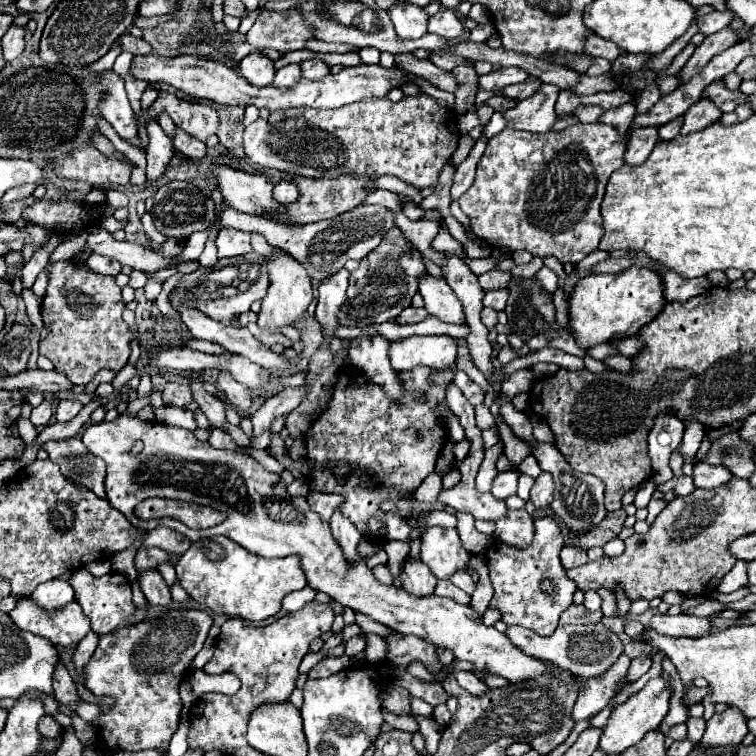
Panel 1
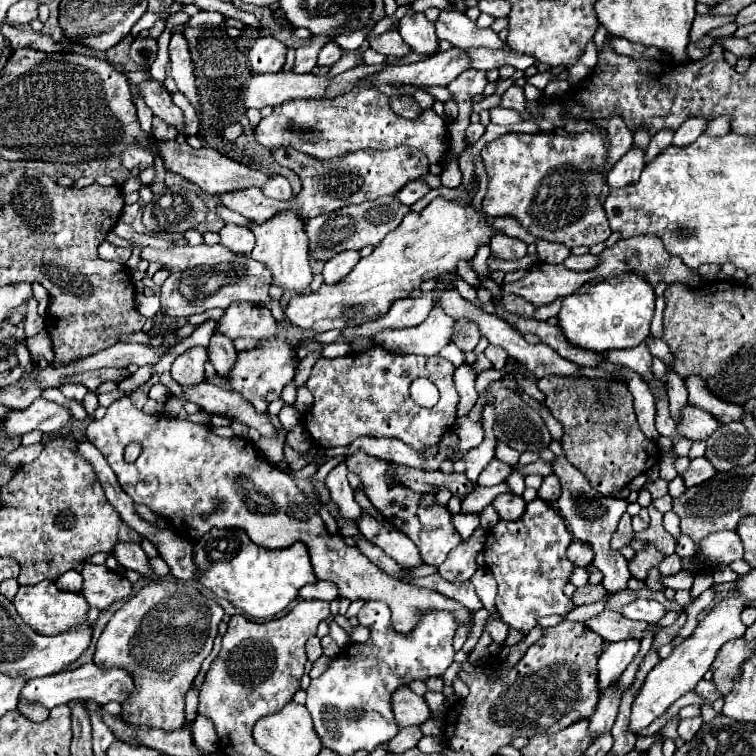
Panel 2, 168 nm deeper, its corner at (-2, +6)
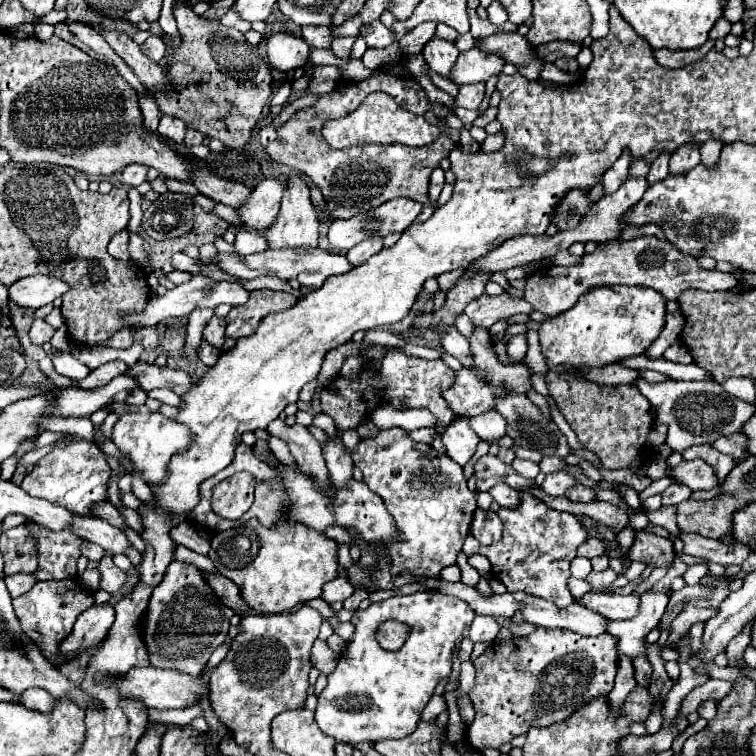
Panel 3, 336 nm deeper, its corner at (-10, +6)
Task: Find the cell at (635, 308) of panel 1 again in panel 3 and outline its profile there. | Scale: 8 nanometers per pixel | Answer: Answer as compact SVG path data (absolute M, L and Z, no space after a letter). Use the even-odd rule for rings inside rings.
M600 286L580 296L564 314L540 324L540 346L548 366L564 364L606 366L622 358L644 354L664 328L666 300L660 292L646 286Z

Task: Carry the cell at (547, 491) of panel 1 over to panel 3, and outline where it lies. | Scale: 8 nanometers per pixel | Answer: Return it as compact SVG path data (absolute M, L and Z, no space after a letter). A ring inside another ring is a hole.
M574 484L572 488L568 488L566 496L572 502L576 502L576 500L578 502L592 502L594 500L594 490L588 488L588 486L584 486L584 484Z

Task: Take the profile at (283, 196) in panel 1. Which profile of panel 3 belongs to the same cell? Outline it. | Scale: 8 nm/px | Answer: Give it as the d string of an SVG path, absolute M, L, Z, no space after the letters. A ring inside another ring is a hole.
M264 178L254 190L248 202L238 208L238 214L246 228L264 230L272 220L276 218L276 212L280 208L280 200L286 192L286 186L280 184L274 178Z

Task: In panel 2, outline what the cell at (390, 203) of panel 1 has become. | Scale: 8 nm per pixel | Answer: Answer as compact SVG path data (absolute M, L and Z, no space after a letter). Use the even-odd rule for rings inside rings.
M414 180L414 182L408 182L398 194L396 194L396 198L402 202L402 204L406 204L406 206L412 206L414 202L418 202L424 194L428 194L430 192L430 188L426 186L426 182L424 180Z

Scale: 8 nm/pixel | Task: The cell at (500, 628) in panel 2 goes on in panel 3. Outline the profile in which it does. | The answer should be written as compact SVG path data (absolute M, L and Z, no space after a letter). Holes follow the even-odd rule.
M478 614L474 618L474 622L472 622L472 626L470 626L470 634L468 636L470 636L472 642L492 642L496 638L498 630L500 630L500 626L498 626L496 618Z

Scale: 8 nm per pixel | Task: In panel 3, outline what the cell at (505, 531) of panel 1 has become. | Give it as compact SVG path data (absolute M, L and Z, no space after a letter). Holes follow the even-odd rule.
M496 484L496 488L492 488L490 494L504 508L518 508L520 504L520 492L510 488L508 484Z

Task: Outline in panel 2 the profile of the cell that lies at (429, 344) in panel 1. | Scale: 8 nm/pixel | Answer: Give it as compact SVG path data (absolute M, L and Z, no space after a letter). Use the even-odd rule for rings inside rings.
M432 308L430 316L410 328L382 330L372 340L394 352L394 354L420 354L420 356L436 356L452 338L454 320L442 308Z

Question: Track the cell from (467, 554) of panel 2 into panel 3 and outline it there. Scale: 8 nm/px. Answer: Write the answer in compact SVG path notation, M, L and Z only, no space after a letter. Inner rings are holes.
M476 510L474 522L472 522L472 536L482 544L490 546L500 540L502 536L502 522L496 512L492 510Z

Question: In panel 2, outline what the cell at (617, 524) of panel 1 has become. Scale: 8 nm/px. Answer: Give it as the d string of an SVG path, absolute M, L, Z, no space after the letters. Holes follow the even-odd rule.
M624 514L620 518L620 524L618 524L616 534L612 536L612 548L614 550L620 550L620 548L628 546L632 540L634 540L634 530L632 530L632 524L630 524L630 516Z

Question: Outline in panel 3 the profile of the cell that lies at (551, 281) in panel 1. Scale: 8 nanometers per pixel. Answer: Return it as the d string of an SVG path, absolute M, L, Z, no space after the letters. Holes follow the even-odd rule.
M640 236L632 240L602 242L594 254L586 254L582 258L582 264L568 267L551 266L546 274L534 272L532 276L526 278L524 298L534 306L534 310L548 316L558 316L568 308L572 308L580 298L580 294L598 286L614 286L614 284L648 286L660 292L666 300L676 300L680 292L690 288L706 292L732 290L738 286L738 280L734 274L700 268L694 256L688 256L678 248L672 248L672 244L668 244L666 240L660 240L656 236Z

